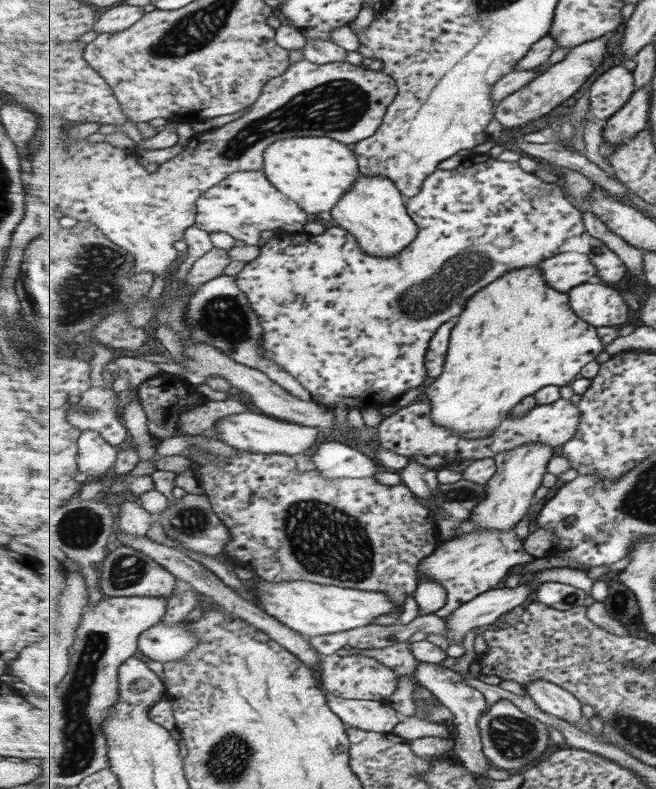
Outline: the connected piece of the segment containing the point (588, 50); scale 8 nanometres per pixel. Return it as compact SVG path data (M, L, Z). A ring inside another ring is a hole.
M610 34L593 41L580 44L569 50L565 58L537 75L527 86L504 98L496 105L495 119L505 128L524 126L527 122L537 120L549 114L553 108L569 101L572 96L585 84L585 80L603 64L605 54L609 52Z

